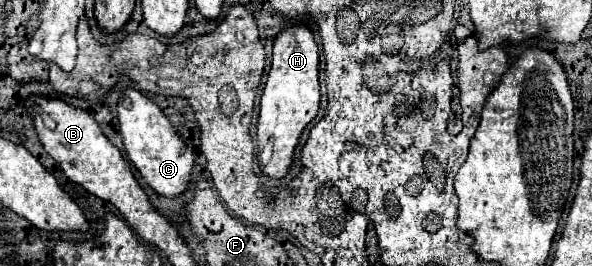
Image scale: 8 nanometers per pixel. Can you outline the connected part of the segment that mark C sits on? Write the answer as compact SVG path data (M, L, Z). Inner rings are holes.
M127 87L117 103L117 119L119 119L119 129L121 129L127 157L145 177L149 187L167 197L175 197L183 193L189 183L195 155L187 147L187 143L177 135L177 131L163 115L163 111L141 91Z

